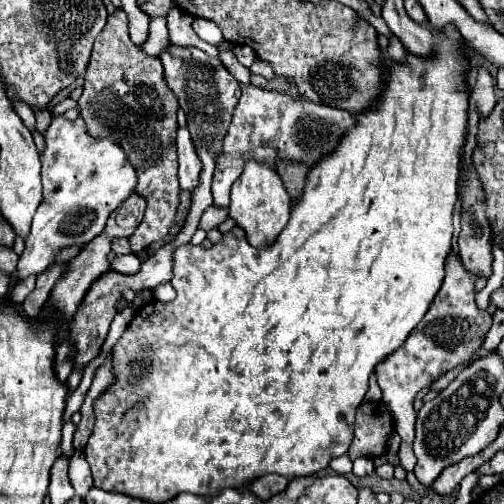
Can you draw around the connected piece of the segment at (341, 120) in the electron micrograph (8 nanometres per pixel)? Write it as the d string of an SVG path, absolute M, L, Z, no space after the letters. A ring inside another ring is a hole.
M246 85L236 105L224 141L222 157L218 157L218 169L214 173L214 183L212 183L214 205L228 207L230 187L242 175L246 159L256 159L270 167L276 165L278 157L314 165L318 159L328 155L338 145L340 137L350 125L354 125L354 117L344 109L318 105L308 99L296 101L278 91L266 91L266 89Z

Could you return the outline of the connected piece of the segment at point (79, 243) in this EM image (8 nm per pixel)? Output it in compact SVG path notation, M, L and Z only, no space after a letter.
M62 115L54 117L44 131L44 143L46 147L40 153L44 199L36 209L24 253L18 261L18 281L32 273L42 273L42 269L54 263L60 251L84 247L98 237L110 213L126 201L138 185L138 175L124 149L114 141L96 141L90 137L82 117L76 121L68 121Z

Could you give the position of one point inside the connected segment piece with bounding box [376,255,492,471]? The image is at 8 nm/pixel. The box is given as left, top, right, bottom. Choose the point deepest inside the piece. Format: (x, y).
(452, 331)

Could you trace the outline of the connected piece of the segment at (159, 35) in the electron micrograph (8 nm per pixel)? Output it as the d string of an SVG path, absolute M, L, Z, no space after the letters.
M154 17L154 19L150 19L149 28L148 39L140 45L140 49L148 57L160 57L172 45L170 43L170 35L168 35L166 17Z

